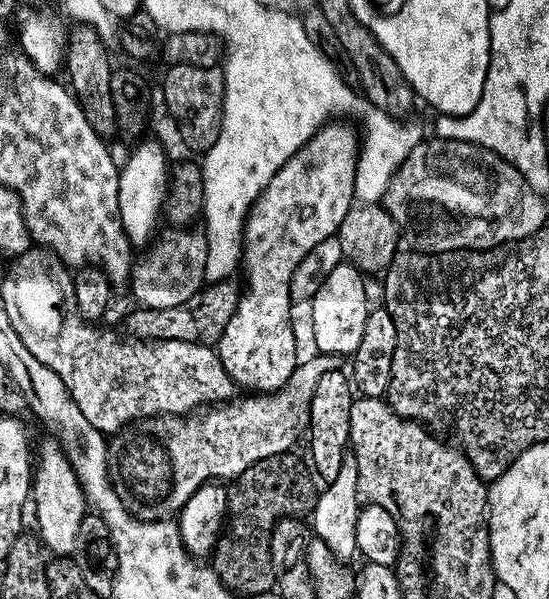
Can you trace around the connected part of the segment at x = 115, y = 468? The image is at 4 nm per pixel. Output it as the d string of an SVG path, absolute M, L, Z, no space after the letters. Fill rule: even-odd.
M314 353L314 356L308 358L306 361L301 360L296 370L290 375L288 384L282 389L276 390L271 395L248 395L245 401L236 401L237 399L229 400L227 403L217 404L215 407L205 408L203 411L193 412L191 415L169 415L167 417L142 417L138 421L132 422L130 425L124 426L119 433L115 434L108 441L108 476L112 480L112 488L115 489L117 495L122 499L124 506L128 508L130 513L133 513L140 521L167 521L175 518L183 509L191 497L200 490L200 486L211 482L213 479L224 479L220 477L228 477L227 479L235 479L242 471L246 471L246 467L250 467L253 461L261 461L267 457L273 457L279 453L287 453L293 448L292 444L296 440L301 440L302 430L306 425L306 418L308 411L312 407L312 396L316 390L316 381L322 379L329 371L334 371L343 368L344 363L339 354L330 353Z

